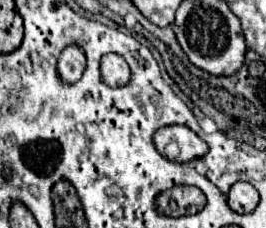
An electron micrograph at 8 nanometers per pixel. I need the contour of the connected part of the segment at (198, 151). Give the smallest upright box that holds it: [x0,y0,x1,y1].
[153,125,207,163]

